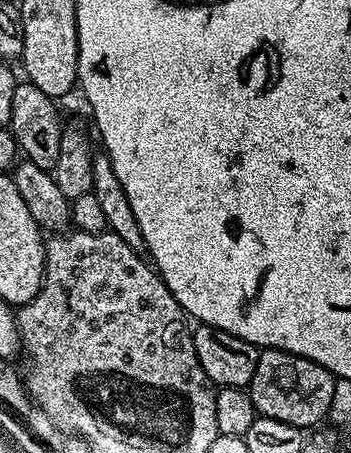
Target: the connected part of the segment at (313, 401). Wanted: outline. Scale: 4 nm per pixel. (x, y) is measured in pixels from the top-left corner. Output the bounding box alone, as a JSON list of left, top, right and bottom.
[247,349,335,428]

